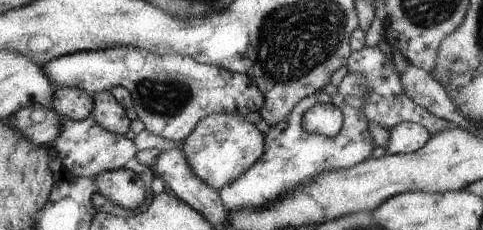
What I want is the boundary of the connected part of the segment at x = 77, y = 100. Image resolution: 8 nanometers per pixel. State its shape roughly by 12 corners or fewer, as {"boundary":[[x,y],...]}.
{"boundary":[[56,89],[53,109],[66,122],[86,119],[92,95]]}

